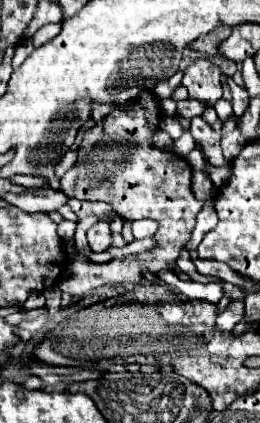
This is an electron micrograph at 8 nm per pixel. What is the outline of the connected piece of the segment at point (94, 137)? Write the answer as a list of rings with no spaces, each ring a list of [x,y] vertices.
[[[140,89],[138,97],[114,107],[116,109],[104,117],[110,119],[108,125],[104,125],[102,119],[84,133],[84,139],[78,147],[78,161],[60,179],[60,191],[76,199],[104,201],[112,205],[114,211],[124,219],[154,219],[158,223],[158,231],[154,233],[154,241],[158,245],[140,255],[112,259],[108,263],[94,263],[82,255],[72,259],[68,263],[70,277],[60,283],[60,289],[70,295],[88,295],[90,289],[100,285],[134,287],[144,283],[144,269],[150,273],[174,269],[176,259],[196,225],[196,215],[204,205],[192,193],[190,163],[172,151],[152,145],[152,135],[158,133],[160,121],[164,119],[160,101],[148,89]]]

